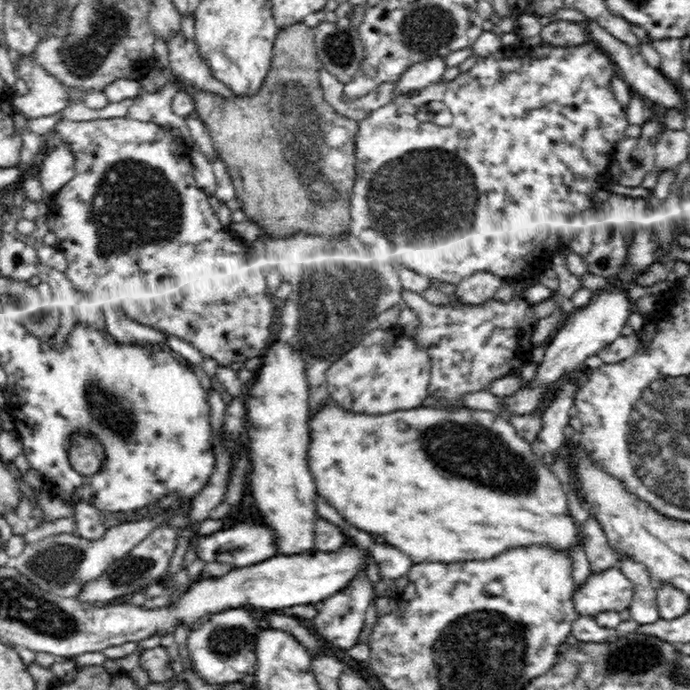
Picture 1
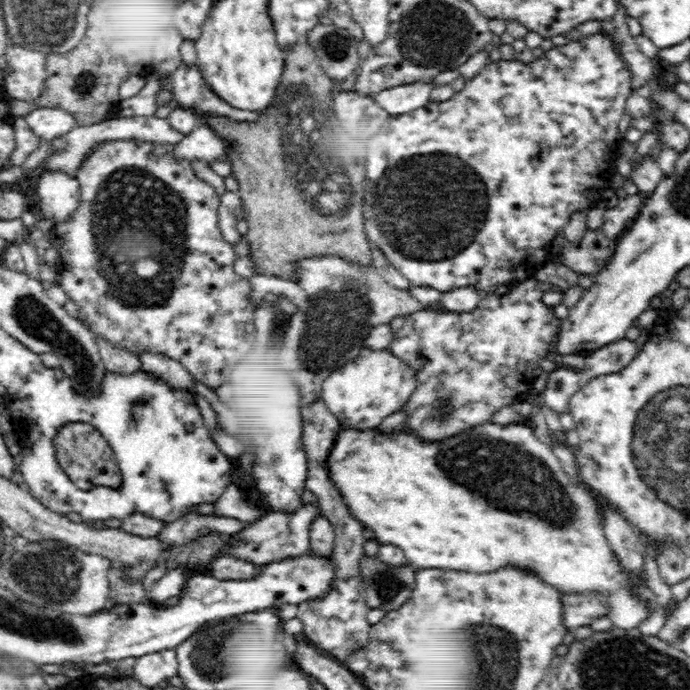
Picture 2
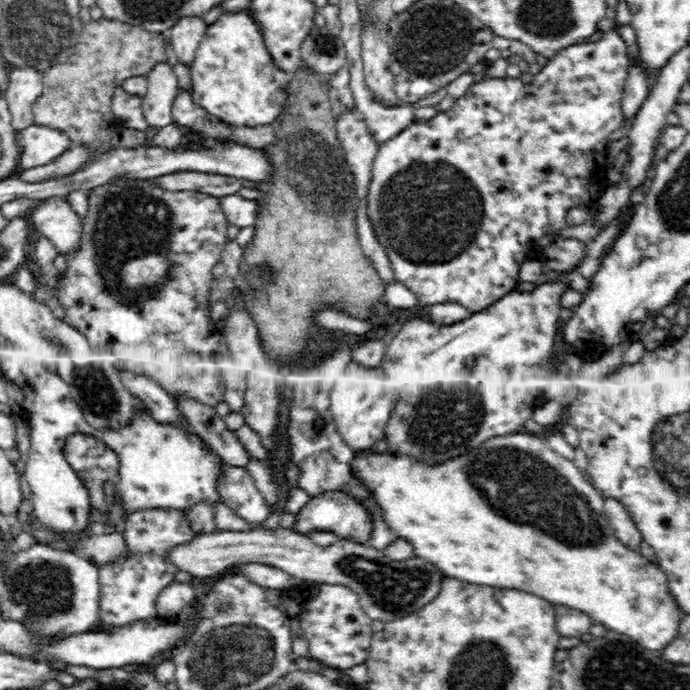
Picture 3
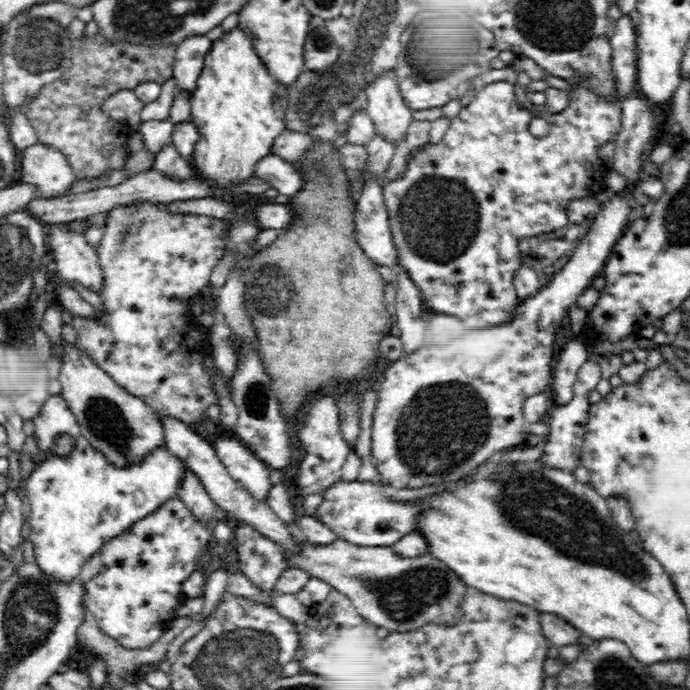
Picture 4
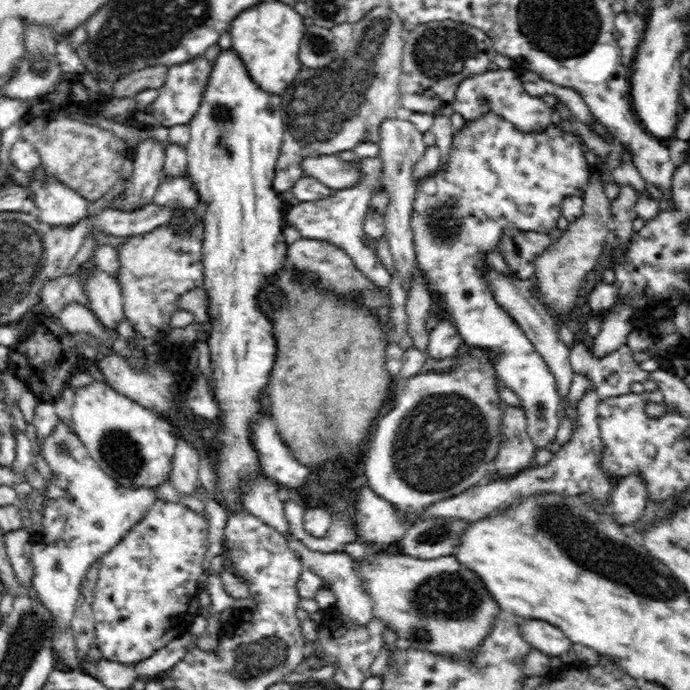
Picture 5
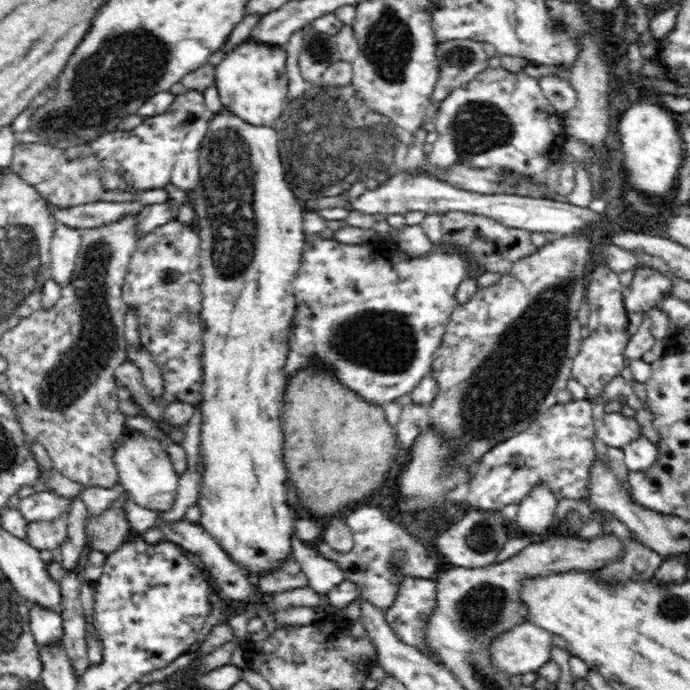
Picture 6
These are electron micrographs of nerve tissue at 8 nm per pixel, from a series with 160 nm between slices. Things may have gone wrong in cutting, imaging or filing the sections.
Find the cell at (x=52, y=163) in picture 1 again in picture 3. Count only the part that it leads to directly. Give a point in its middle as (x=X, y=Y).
(x=53, y=219)

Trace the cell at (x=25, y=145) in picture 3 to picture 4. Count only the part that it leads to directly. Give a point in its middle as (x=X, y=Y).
(x=45, y=168)

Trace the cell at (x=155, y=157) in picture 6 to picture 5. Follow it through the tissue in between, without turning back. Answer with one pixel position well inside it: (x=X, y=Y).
(x=179, y=100)

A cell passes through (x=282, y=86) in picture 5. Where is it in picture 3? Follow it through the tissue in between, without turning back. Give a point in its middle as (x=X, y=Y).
(x=286, y=18)

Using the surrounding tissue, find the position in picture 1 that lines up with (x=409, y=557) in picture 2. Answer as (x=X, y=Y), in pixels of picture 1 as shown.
(x=413, y=556)

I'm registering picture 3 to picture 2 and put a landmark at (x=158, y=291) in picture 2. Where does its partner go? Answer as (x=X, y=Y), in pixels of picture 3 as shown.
(x=154, y=291)

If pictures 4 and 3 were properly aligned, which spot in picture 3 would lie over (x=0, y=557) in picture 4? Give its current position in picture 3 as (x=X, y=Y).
(x=4, y=557)

